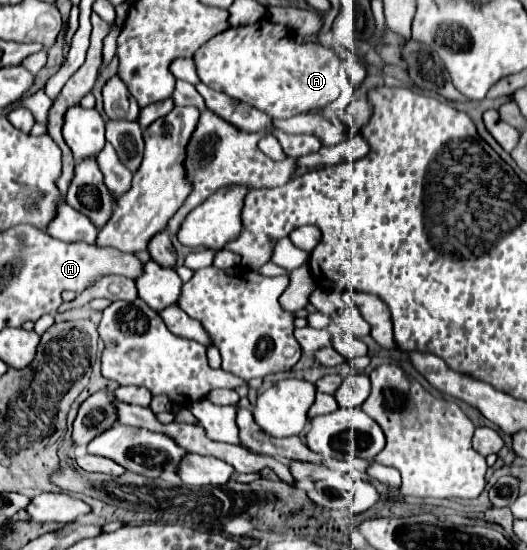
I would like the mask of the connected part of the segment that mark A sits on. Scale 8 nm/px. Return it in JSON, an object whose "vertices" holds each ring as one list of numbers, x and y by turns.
{"vertices":[[267,18,217,34,195,52,193,62,191,58,179,58,171,64,171,72,191,84,199,84,201,78,209,88,251,104,271,118,291,118,319,110,339,96,341,58,319,42,301,42,285,24]]}

